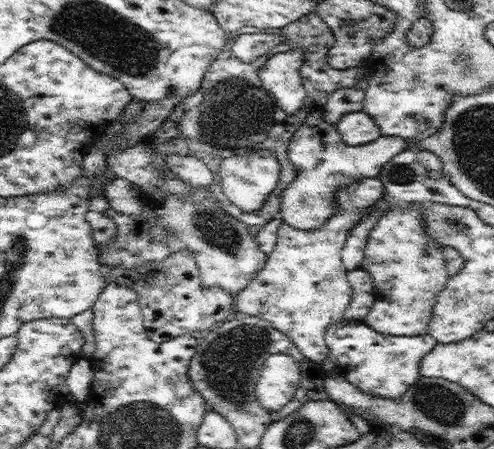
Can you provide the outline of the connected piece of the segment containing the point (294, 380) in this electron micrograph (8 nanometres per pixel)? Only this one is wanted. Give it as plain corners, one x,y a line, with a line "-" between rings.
267,355
255,383
255,397
267,411
279,411
293,401
299,387
299,363
287,355

